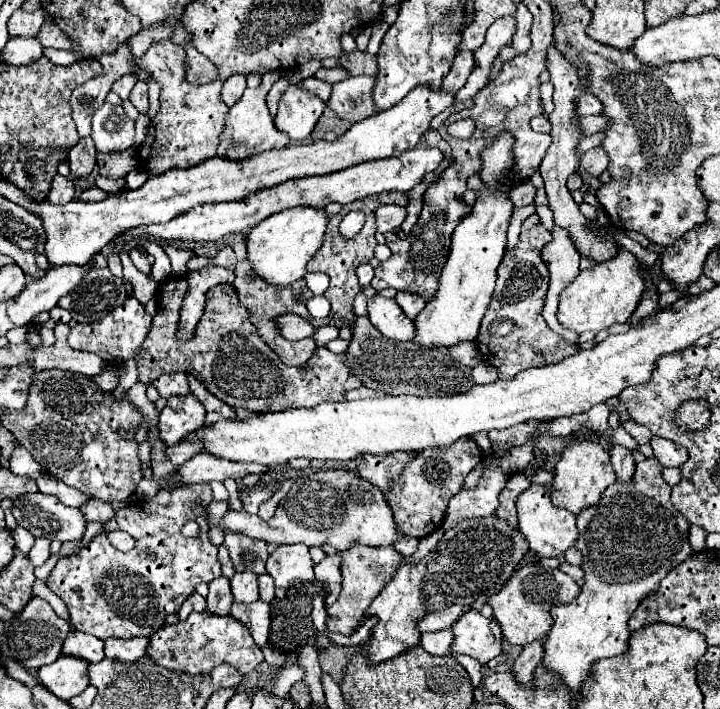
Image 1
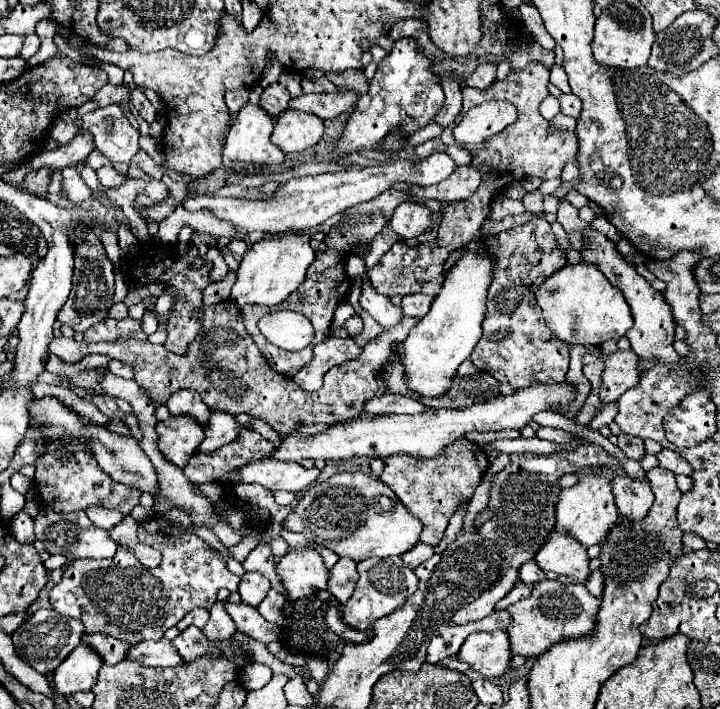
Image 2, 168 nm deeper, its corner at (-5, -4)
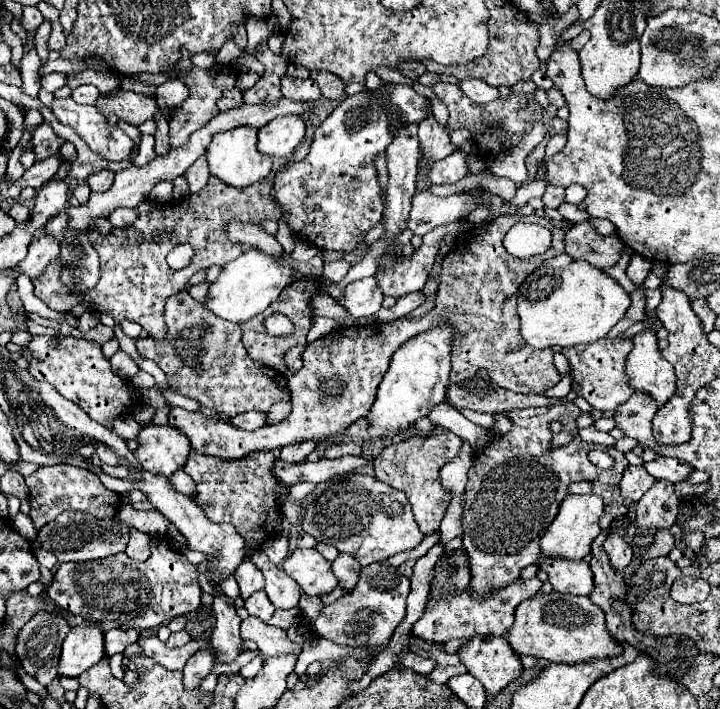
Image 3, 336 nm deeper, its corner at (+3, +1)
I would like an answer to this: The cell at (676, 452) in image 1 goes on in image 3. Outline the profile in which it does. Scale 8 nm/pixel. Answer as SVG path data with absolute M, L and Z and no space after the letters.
M660 457L656 461L644 463L644 467L654 479L664 479L674 485L680 481L686 481L690 477L690 473L694 471L694 467L690 463L680 463L678 459L670 459L670 457Z

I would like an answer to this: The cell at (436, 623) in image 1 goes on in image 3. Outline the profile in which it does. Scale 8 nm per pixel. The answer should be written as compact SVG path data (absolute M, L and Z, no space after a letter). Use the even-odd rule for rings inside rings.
M560 403L556 407L530 407L514 409L508 413L512 429L490 441L476 453L472 467L468 469L468 485L464 491L462 511L462 543L468 555L474 591L484 587L500 587L500 583L512 583L520 577L520 571L532 565L540 555L540 539L546 527L554 521L562 499L568 495L568 485L574 481L600 481L616 487L624 469L626 457L614 457L610 469L598 469L590 463L590 449L606 449L602 445L584 443L578 435L576 419L582 411L574 403ZM560 421L564 431L574 439L572 443L552 449L550 423Z

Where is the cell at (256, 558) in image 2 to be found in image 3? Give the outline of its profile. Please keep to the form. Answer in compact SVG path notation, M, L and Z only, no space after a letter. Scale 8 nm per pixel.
M254 551L250 561L264 573L266 577L266 595L274 603L276 609L292 609L300 601L300 587L294 579L290 579L282 569L278 569L264 551Z

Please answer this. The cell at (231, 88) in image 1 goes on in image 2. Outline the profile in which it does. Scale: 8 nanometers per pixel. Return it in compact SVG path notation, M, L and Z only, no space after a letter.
M238 88L238 90L226 92L226 104L232 114L236 114L246 102L248 102L248 88Z

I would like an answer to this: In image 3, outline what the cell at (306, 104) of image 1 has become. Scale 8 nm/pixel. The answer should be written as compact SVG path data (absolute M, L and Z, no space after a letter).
M298 115L276 117L258 129L258 151L274 159L288 159L304 141L304 131L306 125Z

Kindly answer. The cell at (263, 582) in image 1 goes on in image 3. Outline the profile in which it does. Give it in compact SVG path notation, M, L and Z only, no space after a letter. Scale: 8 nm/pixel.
M256 591L252 593L246 601L244 601L244 607L248 611L248 615L254 615L258 617L260 621L268 621L274 613L274 605L270 603L268 595L264 591Z

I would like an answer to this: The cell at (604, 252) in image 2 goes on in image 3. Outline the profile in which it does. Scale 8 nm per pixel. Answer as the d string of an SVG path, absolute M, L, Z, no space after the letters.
M646 329L634 337L634 349L626 359L626 375L632 389L650 395L658 407L674 395L674 367L662 359L656 345L656 331Z

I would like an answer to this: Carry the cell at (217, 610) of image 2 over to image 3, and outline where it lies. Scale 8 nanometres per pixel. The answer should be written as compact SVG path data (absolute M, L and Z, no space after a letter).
M200 651L200 655L194 655L192 659L188 659L186 667L184 667L184 689L196 689L200 685L200 681L210 673L214 665L214 655L210 651Z

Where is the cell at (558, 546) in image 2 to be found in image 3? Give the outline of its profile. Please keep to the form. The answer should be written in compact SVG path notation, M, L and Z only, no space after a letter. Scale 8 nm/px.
M540 559L540 569L548 573L554 591L570 595L590 595L594 591L590 565L582 559L572 563L564 563L564 559L550 559L544 563L544 559Z

